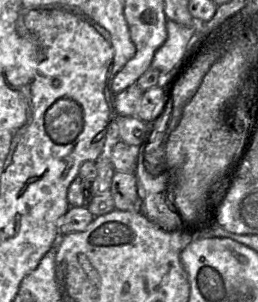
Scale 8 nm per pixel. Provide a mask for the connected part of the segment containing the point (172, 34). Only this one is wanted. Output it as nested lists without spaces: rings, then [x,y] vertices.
[[[166,21],[167,38],[155,52],[150,67],[162,74],[170,74],[186,53],[188,43],[196,33],[196,26],[184,26]]]

